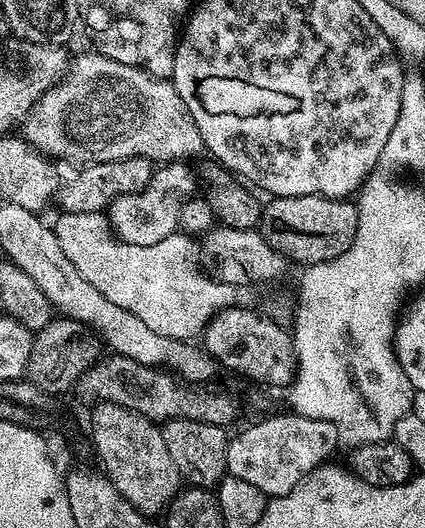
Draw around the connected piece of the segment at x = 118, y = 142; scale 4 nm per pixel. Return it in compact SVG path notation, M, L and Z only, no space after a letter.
M96 52L81 54L78 58L76 55L76 57L70 61L69 69L65 71L65 77L62 78L57 85L52 86L51 89L33 105L31 112L26 116L23 123L23 137L25 141L32 144L38 152L50 160L62 158L65 162L81 162L77 164L114 162L115 160L127 160L128 158L148 158L149 161L154 164L185 162L186 160L193 160L189 158L193 158L197 153L202 153L202 151L205 150L205 142L201 139L199 128L195 124L191 112L187 112L187 104L183 104L183 100L179 96L177 89L173 87L172 81L151 76L146 70L140 70L138 66L119 64L119 60L111 60L107 56Z

